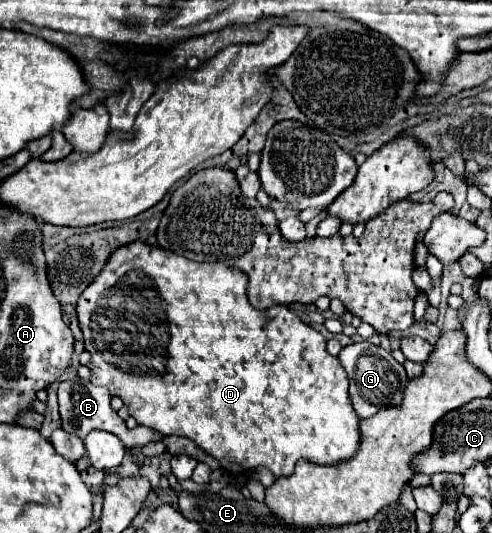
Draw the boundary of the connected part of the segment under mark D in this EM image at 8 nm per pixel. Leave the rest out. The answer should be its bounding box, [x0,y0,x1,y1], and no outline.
[76,241,360,477]

